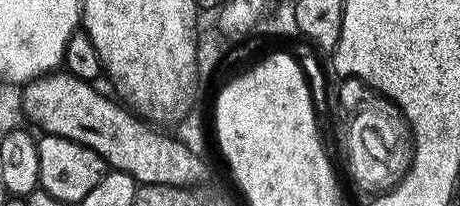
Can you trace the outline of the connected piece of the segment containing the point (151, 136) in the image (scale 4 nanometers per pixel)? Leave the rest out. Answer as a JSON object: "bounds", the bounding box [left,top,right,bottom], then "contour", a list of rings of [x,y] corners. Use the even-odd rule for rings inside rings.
{"bounds":[23,70,208,186],"contour":[[[67,70],[36,77],[23,85],[24,112],[45,135],[64,137],[99,154],[113,171],[126,173],[139,185],[196,186],[208,174],[204,158],[191,152],[177,138],[160,134],[139,115],[122,108],[96,90],[93,83]]]}

